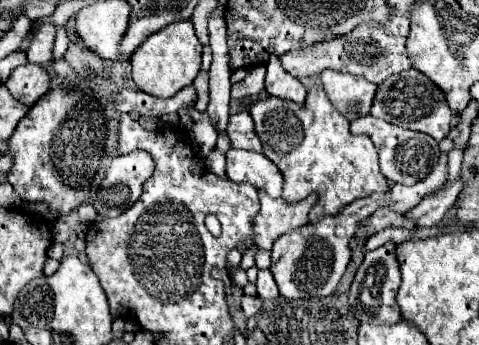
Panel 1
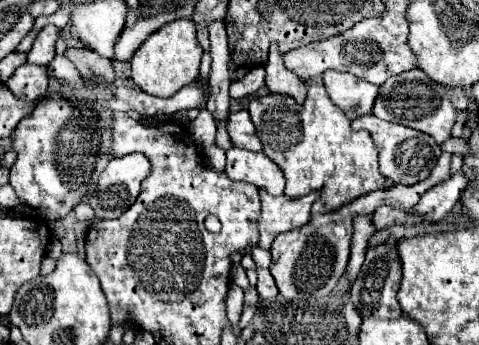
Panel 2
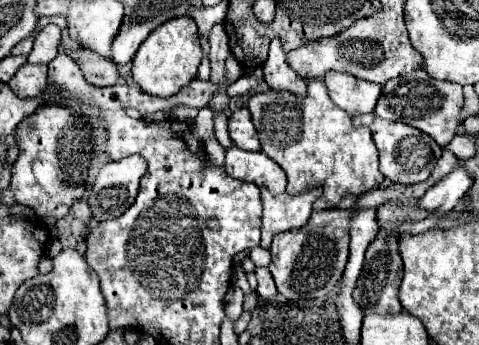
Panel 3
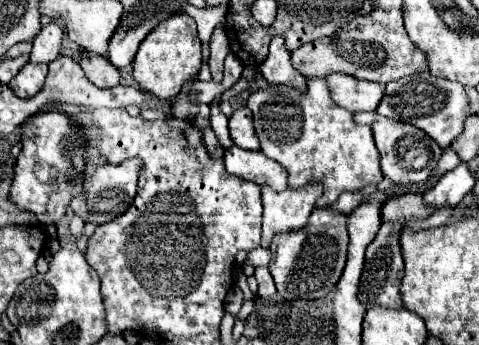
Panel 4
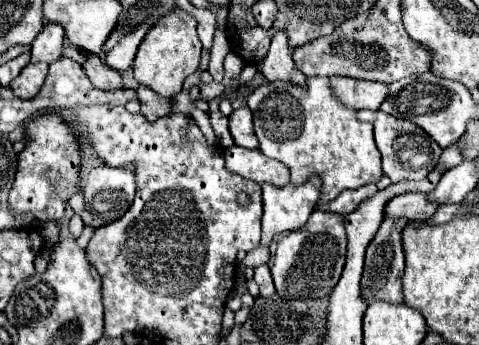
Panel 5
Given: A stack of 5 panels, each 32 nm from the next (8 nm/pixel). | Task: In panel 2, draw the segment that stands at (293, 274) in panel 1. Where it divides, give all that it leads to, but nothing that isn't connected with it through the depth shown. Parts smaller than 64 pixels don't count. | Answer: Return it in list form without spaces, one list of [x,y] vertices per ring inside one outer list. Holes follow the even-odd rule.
[[[444,152],[440,156],[440,160],[436,162],[436,168],[430,172],[428,180],[422,180],[418,184],[412,184],[412,186],[404,186],[404,184],[394,184],[392,188],[388,190],[382,190],[382,192],[370,192],[362,198],[356,198],[352,200],[350,204],[342,206],[340,210],[336,212],[330,212],[330,214],[318,214],[314,216],[308,224],[306,224],[306,232],[304,228],[296,228],[296,230],[290,230],[286,234],[280,234],[276,236],[272,248],[276,248],[274,252],[274,260],[272,260],[272,266],[270,266],[270,272],[276,280],[276,286],[280,290],[280,294],[288,300],[298,300],[298,298],[322,298],[322,296],[328,296],[340,276],[344,274],[346,270],[346,264],[348,264],[348,258],[350,258],[350,236],[352,236],[352,220],[356,216],[362,216],[364,212],[374,212],[378,206],[382,204],[392,204],[394,208],[400,208],[400,210],[412,210],[420,196],[428,190],[428,188],[434,188],[436,184],[440,184],[440,180],[446,180],[450,176],[450,154]]]

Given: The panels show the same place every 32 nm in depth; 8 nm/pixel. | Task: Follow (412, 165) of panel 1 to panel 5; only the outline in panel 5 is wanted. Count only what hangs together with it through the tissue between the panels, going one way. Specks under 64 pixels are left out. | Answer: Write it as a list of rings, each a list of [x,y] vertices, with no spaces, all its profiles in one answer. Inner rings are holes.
[[[360,110],[356,112],[356,118],[362,122],[372,122],[374,126],[374,138],[376,146],[382,154],[382,172],[388,176],[392,182],[406,182],[406,180],[424,180],[432,168],[436,168],[438,158],[442,154],[442,148],[416,124],[388,116],[380,110]]]

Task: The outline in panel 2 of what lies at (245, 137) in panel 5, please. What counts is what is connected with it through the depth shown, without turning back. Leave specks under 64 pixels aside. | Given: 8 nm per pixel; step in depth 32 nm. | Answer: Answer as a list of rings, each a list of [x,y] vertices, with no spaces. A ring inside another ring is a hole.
[[[240,110],[240,112],[230,114],[228,124],[226,124],[226,130],[230,134],[232,146],[244,148],[244,150],[254,150],[254,152],[260,152],[262,150],[260,138],[258,138],[258,134],[254,130],[254,124],[250,120],[248,110]]]

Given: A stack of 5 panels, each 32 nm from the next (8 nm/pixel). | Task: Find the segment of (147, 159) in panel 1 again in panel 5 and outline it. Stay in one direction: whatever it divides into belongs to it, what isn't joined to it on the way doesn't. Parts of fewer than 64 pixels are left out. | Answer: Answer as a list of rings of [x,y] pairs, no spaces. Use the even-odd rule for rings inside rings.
[[[134,166],[94,168],[84,180],[82,192],[86,198],[86,212],[80,214],[84,224],[94,228],[110,224],[124,216],[134,200]]]

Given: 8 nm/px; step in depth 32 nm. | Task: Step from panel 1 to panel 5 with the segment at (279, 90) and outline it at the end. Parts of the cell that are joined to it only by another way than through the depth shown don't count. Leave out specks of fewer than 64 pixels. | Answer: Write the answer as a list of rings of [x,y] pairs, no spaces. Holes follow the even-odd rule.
[[[278,32],[272,38],[268,56],[258,64],[258,70],[264,74],[266,80],[276,82],[284,80],[290,84],[296,84],[300,88],[306,88],[306,76],[296,68],[292,60],[292,48],[288,46],[286,32]]]

